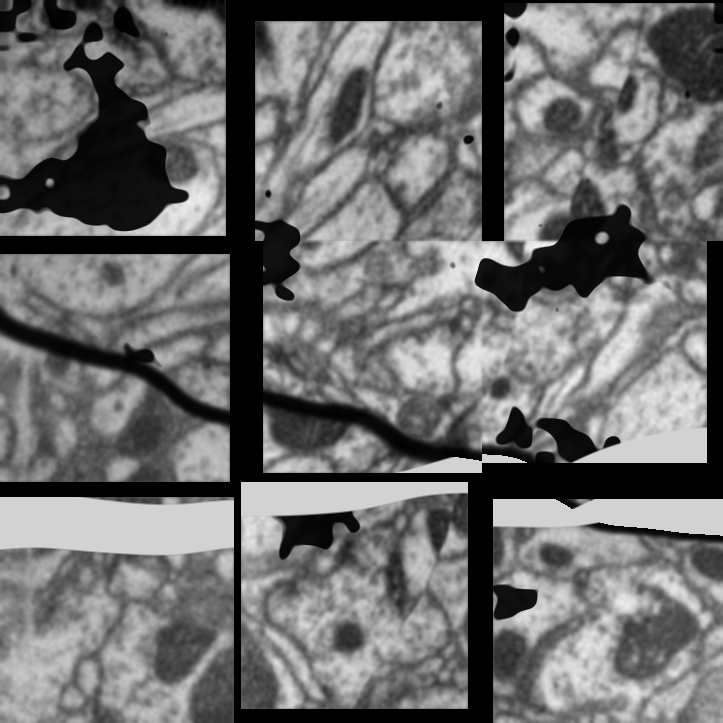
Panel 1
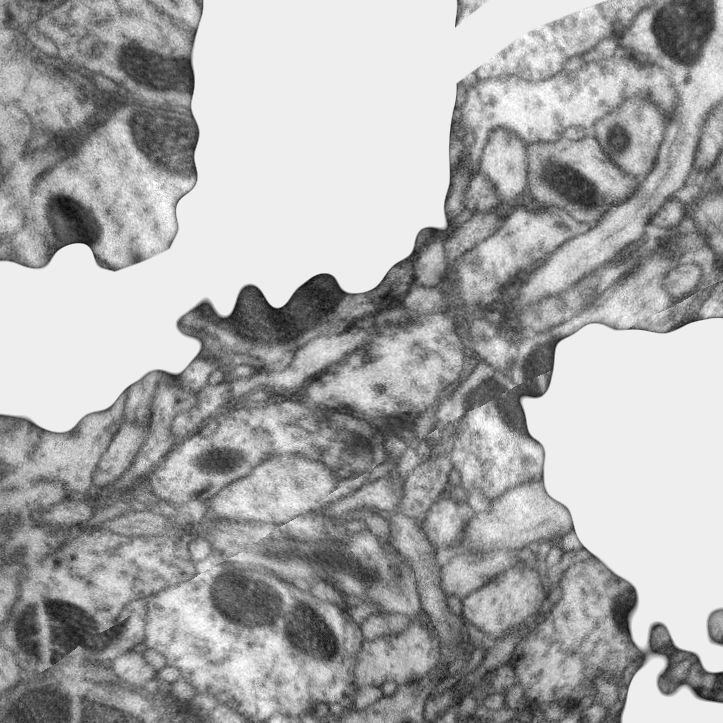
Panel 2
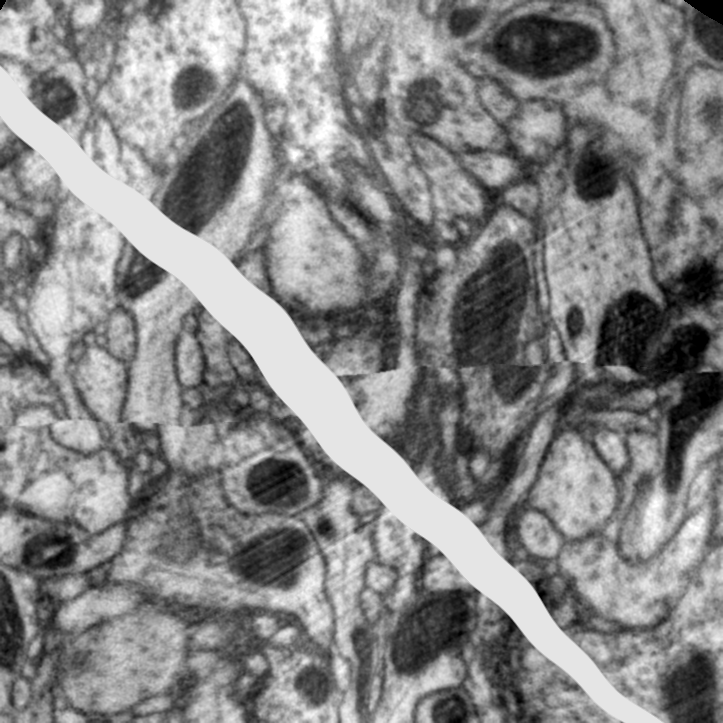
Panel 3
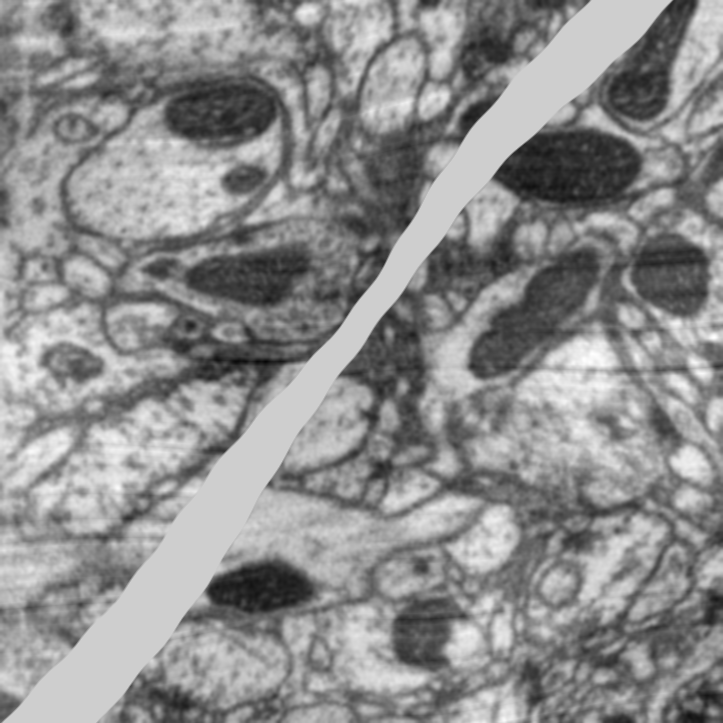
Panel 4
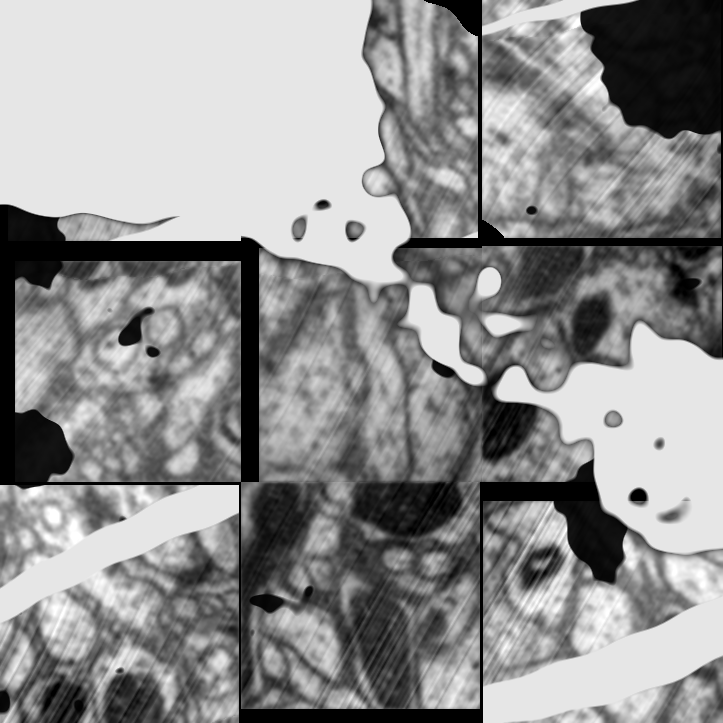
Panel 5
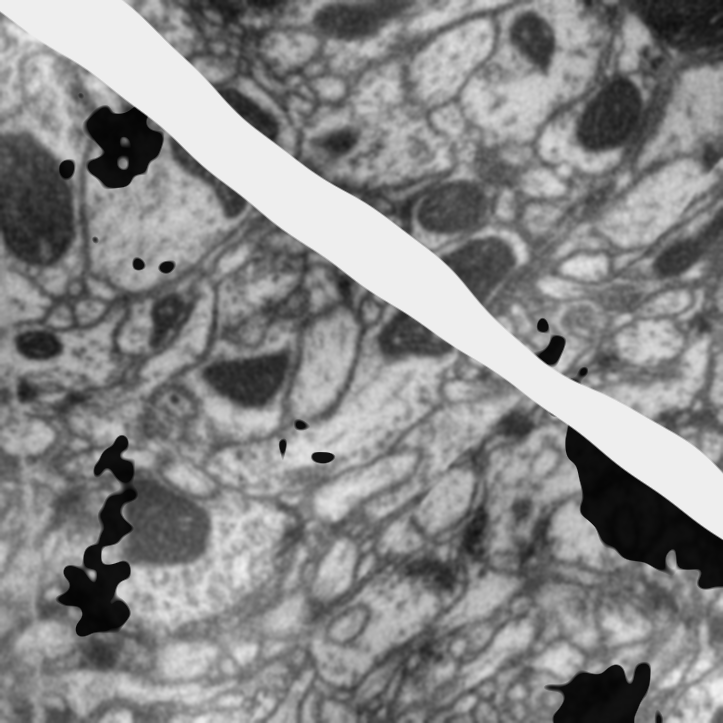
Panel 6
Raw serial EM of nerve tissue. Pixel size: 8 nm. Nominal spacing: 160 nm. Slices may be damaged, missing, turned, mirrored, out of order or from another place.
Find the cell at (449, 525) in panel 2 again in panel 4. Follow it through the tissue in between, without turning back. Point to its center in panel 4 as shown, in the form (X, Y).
(409, 487)

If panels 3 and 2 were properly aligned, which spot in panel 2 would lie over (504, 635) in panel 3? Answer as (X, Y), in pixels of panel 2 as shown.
(523, 103)

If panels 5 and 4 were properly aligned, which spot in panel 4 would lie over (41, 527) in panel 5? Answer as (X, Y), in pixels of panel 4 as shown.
(533, 506)

